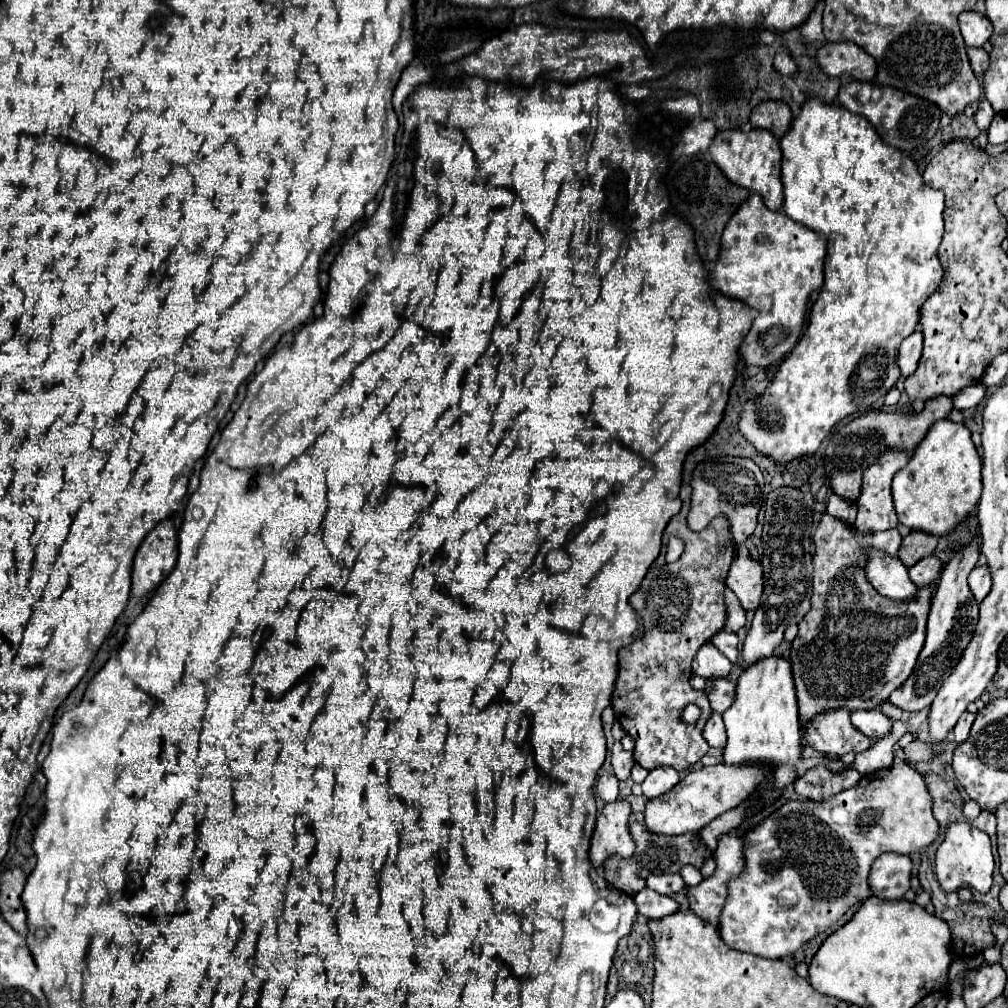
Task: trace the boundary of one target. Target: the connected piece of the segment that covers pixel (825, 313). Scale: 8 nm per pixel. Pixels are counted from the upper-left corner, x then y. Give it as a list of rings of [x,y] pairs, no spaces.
[[[820,99],[804,103],[802,113],[792,123],[792,131],[780,141],[780,147],[784,213],[792,221],[802,221],[828,237],[824,287],[812,305],[806,333],[782,361],[760,399],[750,399],[742,405],[738,419],[742,437],[752,441],[764,457],[784,465],[816,453],[838,421],[860,413],[862,407],[872,407],[896,385],[900,377],[896,365],[898,345],[916,331],[924,301],[944,279],[938,259],[938,245],[944,235],[944,195],[932,191],[922,181],[916,163],[908,155],[884,145],[862,115],[826,105]]]

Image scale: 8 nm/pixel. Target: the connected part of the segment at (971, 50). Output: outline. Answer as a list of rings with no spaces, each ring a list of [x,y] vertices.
[[[968,47],[968,57],[970,57],[970,65],[972,65],[972,71],[980,77],[986,69],[988,69],[988,53],[980,47]]]

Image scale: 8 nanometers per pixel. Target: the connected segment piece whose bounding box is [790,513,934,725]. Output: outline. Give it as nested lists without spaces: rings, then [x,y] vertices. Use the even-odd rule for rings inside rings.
[[[828,513],[822,515],[822,521],[814,533],[814,593],[812,609],[798,623],[798,635],[792,641],[790,663],[794,665],[794,683],[800,707],[802,725],[816,715],[816,711],[828,711],[832,707],[848,707],[850,711],[858,709],[876,709],[880,707],[892,691],[904,685],[910,677],[926,637],[926,617],[930,609],[932,587],[920,589],[918,599],[912,599],[904,605],[890,601],[872,587],[866,577],[866,555],[864,551],[878,549],[889,555],[897,556],[902,536],[896,528],[878,533],[860,533],[854,525],[844,523],[838,517]]]

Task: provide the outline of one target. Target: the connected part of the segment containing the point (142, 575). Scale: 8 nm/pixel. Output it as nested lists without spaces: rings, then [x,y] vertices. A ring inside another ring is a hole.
[[[170,519],[162,521],[148,533],[134,557],[132,595],[144,597],[152,593],[174,569],[178,557],[178,535]]]

